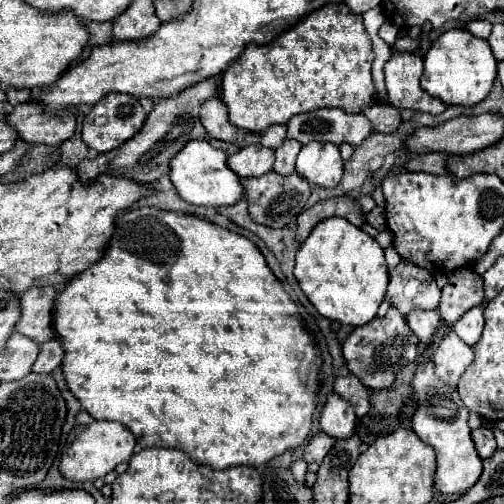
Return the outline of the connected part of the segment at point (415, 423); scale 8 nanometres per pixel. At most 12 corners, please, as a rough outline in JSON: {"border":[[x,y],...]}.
{"border":[[418,368],[412,430],[436,450],[436,488],[462,496],[484,468],[468,408]]}

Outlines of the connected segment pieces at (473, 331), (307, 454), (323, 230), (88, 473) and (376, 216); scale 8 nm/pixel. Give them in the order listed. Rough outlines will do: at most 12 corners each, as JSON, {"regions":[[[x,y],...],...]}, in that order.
{"regions":[[[480,306],[468,310],[452,326],[458,338],[474,346],[482,336]],[[324,432],[304,446],[304,460],[320,464],[334,440]],[[338,216],[312,228],[294,274],[322,316],[376,316],[388,266]],[[92,422],[62,450],[68,480],[104,478],[136,438],[120,422]],[[377,206],[366,222],[379,232],[387,229],[384,208]]]}

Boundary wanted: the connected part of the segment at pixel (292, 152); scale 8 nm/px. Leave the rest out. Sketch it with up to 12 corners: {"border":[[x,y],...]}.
{"border":[[284,140],[276,148],[274,172],[296,172],[298,140]]}

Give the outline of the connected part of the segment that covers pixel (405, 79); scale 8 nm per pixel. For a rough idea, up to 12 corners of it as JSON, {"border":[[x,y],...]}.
{"border":[[392,54],[384,64],[396,108],[442,114],[446,104],[420,88],[422,58]]}

